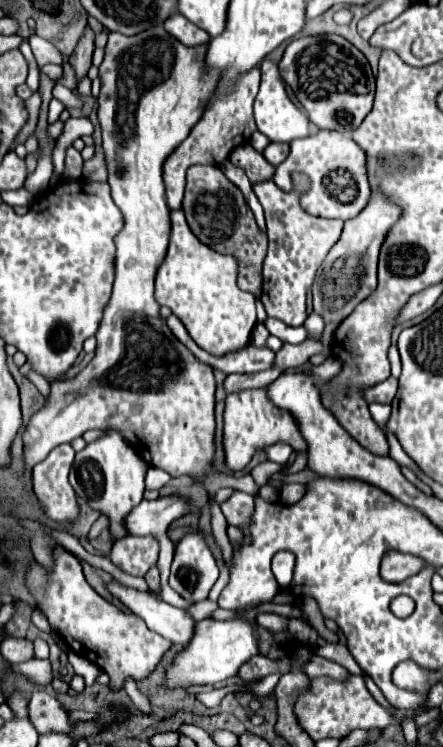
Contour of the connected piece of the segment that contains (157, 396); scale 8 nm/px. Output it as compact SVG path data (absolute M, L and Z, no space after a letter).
M162 26L158 28L148 28L146 32L140 32L136 36L124 36L118 32L110 32L108 36L108 44L106 44L106 52L104 52L104 62L100 64L100 80L102 80L102 90L100 90L100 98L98 98L98 122L102 128L102 142L104 142L104 156L106 156L106 168L108 168L108 184L112 188L112 200L116 202L116 206L122 210L124 214L124 230L116 236L116 282L114 282L114 292L112 298L108 302L108 306L104 308L104 318L100 322L100 328L96 332L96 356L90 360L90 364L78 372L74 378L66 378L66 380L56 380L50 386L50 394L46 398L46 404L32 414L22 440L24 440L24 472L20 474L20 478L24 482L30 482L32 476L32 466L36 466L38 462L42 462L50 450L54 450L60 444L68 444L72 440L76 440L78 436L82 436L86 430L106 430L106 428L114 428L120 430L128 442L132 444L134 450L138 450L138 454L154 468L162 468L166 470L170 476L202 476L208 488L208 494L214 495L214 492L222 486L230 486L230 488L238 488L238 490L246 490L246 492L258 492L258 486L254 484L254 480L236 480L232 476L226 474L210 474L208 472L208 464L212 462L212 454L214 454L214 430L216 430L216 422L214 422L214 392L216 392L216 382L214 382L214 372L208 364L196 360L196 356L192 356L192 352L180 344L180 340L176 336L172 336L172 330L168 328L166 320L162 320L160 316L160 304L154 298L154 278L156 278L156 268L160 266L160 262L164 260L164 252L168 250L168 240L170 240L170 210L166 206L166 186L164 186L164 178L162 178L162 168L164 162L168 158L168 154L172 154L172 150L176 150L176 146L180 146L182 140L186 140L186 136L190 134L192 126L200 120L200 112L202 112L202 104L204 98L212 92L212 88L216 86L216 72L204 72L204 52L206 46L194 46L188 48L182 42L178 42L174 36L170 36Z

